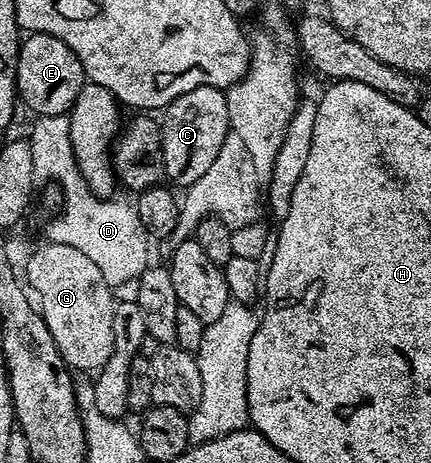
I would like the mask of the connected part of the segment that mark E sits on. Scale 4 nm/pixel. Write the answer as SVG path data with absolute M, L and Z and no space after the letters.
M33 32L21 39L16 63L16 95L23 107L25 104L30 111L37 112L34 113L37 117L47 118L67 113L85 83L82 62L74 50L66 46L66 42L41 32Z

